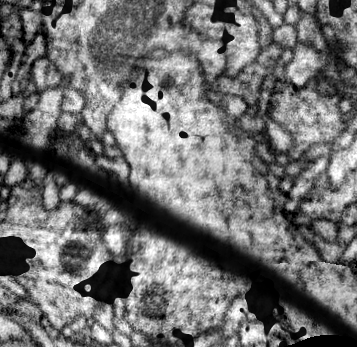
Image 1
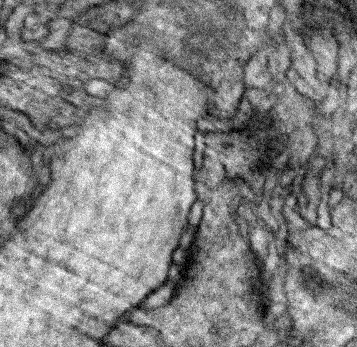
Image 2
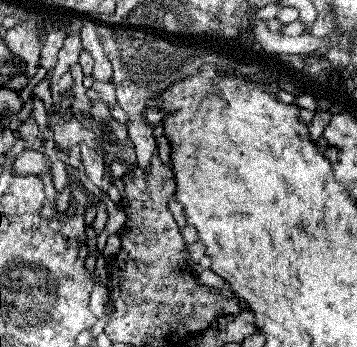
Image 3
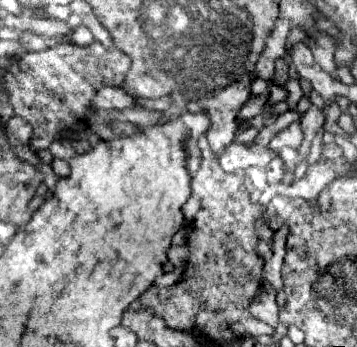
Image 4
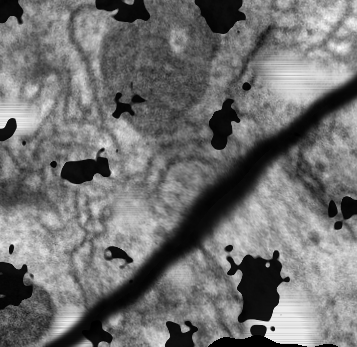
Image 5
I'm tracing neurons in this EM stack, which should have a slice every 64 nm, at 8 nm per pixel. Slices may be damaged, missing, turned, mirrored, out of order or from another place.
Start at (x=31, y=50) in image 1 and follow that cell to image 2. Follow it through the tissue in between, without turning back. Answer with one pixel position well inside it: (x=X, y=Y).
(x=303, y=61)

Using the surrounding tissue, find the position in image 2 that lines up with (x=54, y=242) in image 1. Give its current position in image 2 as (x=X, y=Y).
(x=327, y=262)

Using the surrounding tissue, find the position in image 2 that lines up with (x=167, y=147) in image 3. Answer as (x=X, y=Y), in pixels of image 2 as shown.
(x=194, y=154)

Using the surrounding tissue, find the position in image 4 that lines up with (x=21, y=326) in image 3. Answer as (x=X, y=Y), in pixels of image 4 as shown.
(x=352, y=317)

